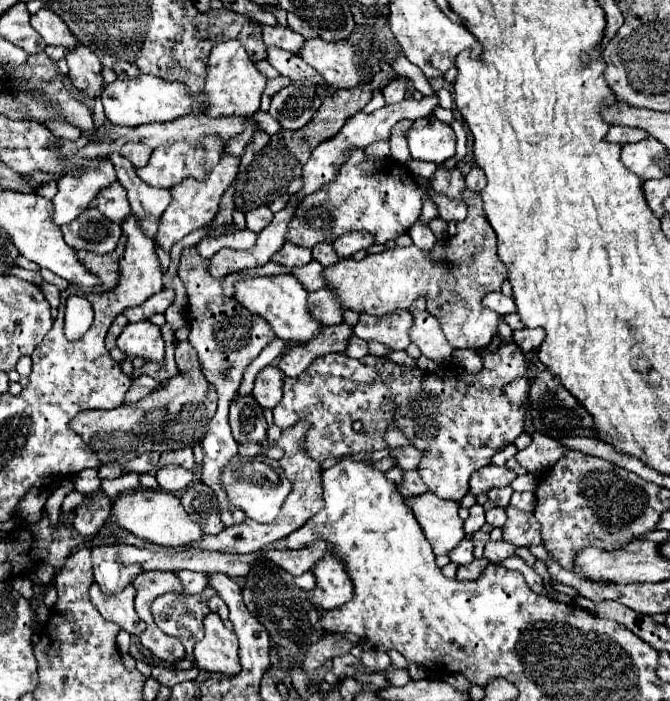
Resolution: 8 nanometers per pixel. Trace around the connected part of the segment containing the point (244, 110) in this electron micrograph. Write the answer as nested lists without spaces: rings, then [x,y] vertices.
[[[228,39],[228,41],[214,45],[214,49],[210,51],[208,77],[206,77],[206,87],[204,87],[204,91],[208,93],[208,107],[204,115],[208,117],[220,117],[220,115],[250,117],[254,111],[260,109],[260,95],[264,93],[266,81],[268,79],[256,69],[256,65],[248,57],[240,39]]]

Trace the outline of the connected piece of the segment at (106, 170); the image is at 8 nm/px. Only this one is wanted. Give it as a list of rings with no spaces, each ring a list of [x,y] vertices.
[[[100,161],[98,169],[86,169],[80,179],[60,177],[58,193],[52,199],[52,221],[56,225],[72,223],[80,211],[88,207],[94,195],[116,181],[116,173],[110,161]]]

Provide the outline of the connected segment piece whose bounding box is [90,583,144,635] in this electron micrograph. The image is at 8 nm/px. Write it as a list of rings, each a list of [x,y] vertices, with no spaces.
[[[96,583],[90,587],[90,601],[106,621],[120,625],[130,635],[144,631],[144,621],[134,611],[134,587],[124,587],[118,595],[104,595]]]

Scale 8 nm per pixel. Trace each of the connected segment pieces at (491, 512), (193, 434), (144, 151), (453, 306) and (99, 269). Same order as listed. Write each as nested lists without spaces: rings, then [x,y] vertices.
[[[492,507],[486,511],[486,523],[492,527],[502,527],[506,523],[506,511],[502,507]]]
[[[188,341],[176,345],[176,363],[180,373],[170,377],[162,389],[152,391],[136,403],[124,403],[110,411],[80,411],[70,429],[76,431],[84,443],[98,455],[102,463],[126,463],[144,451],[172,451],[194,447],[208,431],[208,423],[216,413],[216,391],[200,371],[194,347]]]
[[[126,143],[126,145],[120,149],[120,153],[122,153],[124,157],[128,157],[134,167],[144,167],[144,165],[148,163],[152,151],[148,151],[148,147],[140,147],[140,143]]]
[[[466,187],[462,201],[468,205],[468,217],[464,221],[456,223],[454,235],[436,239],[436,243],[430,251],[422,251],[416,245],[392,247],[378,255],[366,255],[362,261],[342,259],[336,265],[326,267],[324,279],[328,281],[330,287],[334,287],[338,291],[342,307],[360,311],[360,313],[370,313],[370,315],[388,315],[398,309],[410,309],[412,301],[426,295],[426,311],[440,321],[442,331],[454,349],[486,347],[498,331],[500,315],[496,315],[496,311],[488,311],[488,307],[482,305],[482,297],[490,291],[500,291],[500,285],[506,279],[506,267],[494,251],[494,229],[482,211],[480,195],[476,191],[472,191],[470,187]]]
[[[120,239],[118,247],[108,255],[94,255],[88,251],[78,253],[78,259],[82,261],[82,265],[92,275],[98,275],[98,279],[102,281],[102,285],[98,285],[98,291],[110,291],[116,285],[116,281],[118,281],[118,259],[120,259],[122,251],[124,251],[124,239]]]

